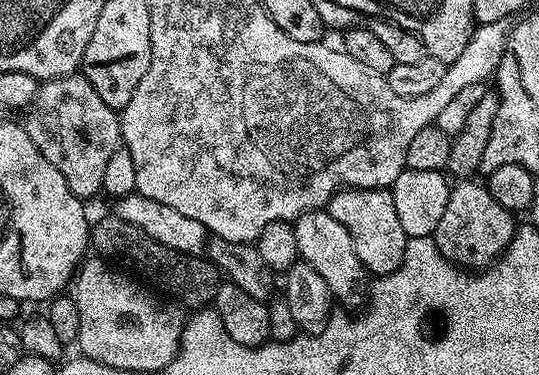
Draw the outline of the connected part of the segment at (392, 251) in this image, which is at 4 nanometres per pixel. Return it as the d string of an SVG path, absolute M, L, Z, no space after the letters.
M341 189L335 193L326 206L328 213L350 231L350 239L354 239L354 251L358 251L358 259L365 270L373 278L385 277L402 263L406 255L408 235L402 229L401 220L394 209L394 199L388 189Z

